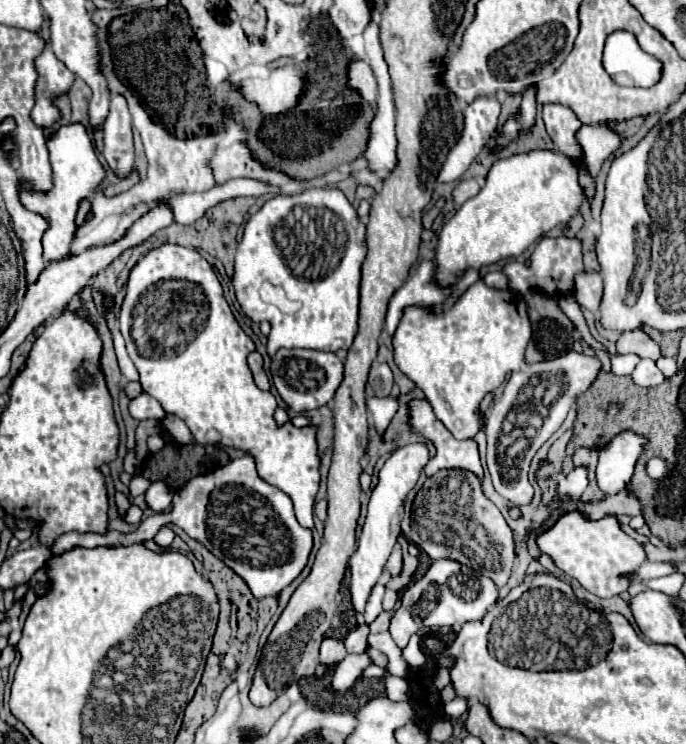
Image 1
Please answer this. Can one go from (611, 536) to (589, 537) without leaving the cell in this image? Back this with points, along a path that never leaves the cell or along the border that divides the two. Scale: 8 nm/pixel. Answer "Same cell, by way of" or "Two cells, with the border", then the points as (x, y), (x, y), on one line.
Same cell, by way of (602, 544)

